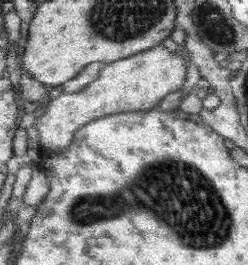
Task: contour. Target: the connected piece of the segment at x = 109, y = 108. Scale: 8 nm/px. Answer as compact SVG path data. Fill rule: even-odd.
M162 45L153 46L131 57L105 62L97 78L76 93L61 93L37 111L36 128L42 156L57 154L66 149L74 133L88 122L109 114L135 112L156 108L160 100L181 89L185 78L186 62Z

